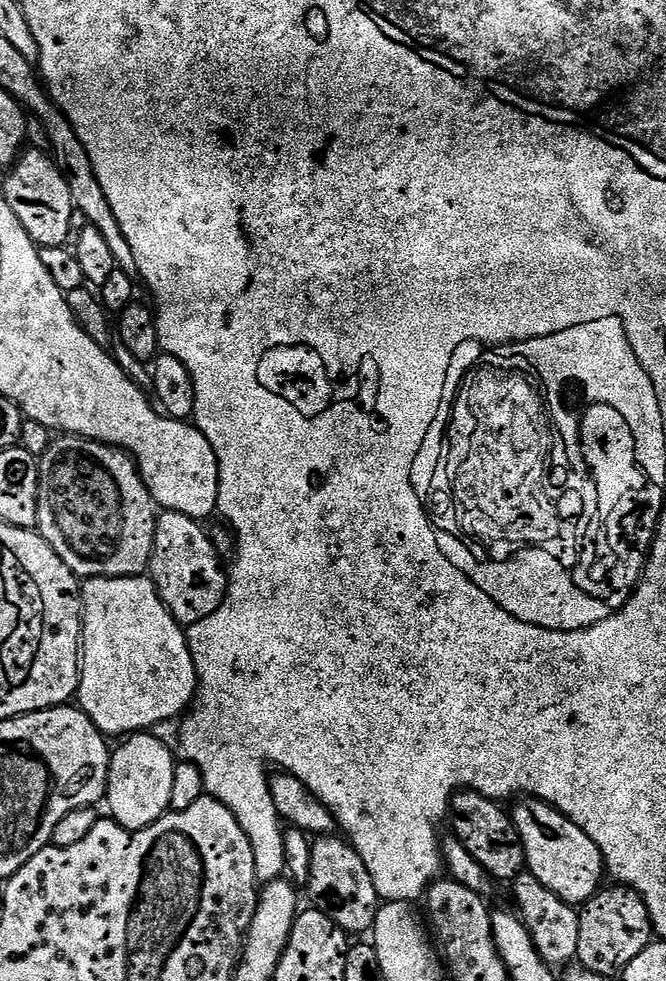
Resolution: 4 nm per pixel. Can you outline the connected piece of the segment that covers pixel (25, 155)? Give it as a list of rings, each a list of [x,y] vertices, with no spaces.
[[[25,150],[5,176],[8,177],[2,184],[2,191],[6,194],[6,202],[10,202],[10,208],[18,214],[31,240],[40,248],[65,247],[72,236],[74,209],[70,186],[55,159],[44,150]]]

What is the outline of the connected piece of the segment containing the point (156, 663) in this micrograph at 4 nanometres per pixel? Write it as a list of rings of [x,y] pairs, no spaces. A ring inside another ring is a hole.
[[[147,575],[142,576],[94,576],[85,579],[82,584],[82,663],[80,666],[80,690],[78,706],[92,719],[105,737],[127,737],[129,734],[140,734],[152,730],[155,724],[164,724],[167,720],[175,721],[183,717],[191,709],[198,696],[198,677],[194,658],[190,654],[190,646],[185,629],[174,619],[172,612],[162,602],[156,589],[156,583]]]

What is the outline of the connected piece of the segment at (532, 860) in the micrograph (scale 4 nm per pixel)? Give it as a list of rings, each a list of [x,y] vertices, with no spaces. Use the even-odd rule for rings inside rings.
[[[520,798],[515,801],[516,809],[511,809],[510,815],[518,834],[522,838],[522,846],[526,850],[526,868],[546,890],[550,890],[558,898],[573,906],[583,906],[596,895],[602,887],[604,872],[606,876],[606,861],[600,853],[600,847],[594,843],[585,832],[574,823],[569,816],[564,816],[545,800],[537,798]]]

